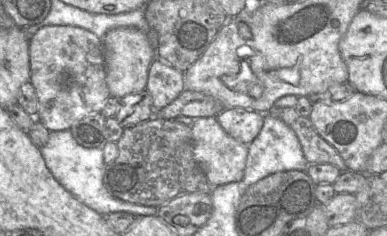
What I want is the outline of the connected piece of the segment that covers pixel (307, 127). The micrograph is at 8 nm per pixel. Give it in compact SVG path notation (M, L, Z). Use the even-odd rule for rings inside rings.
M274 106L269 113L281 119L296 133L301 144L303 155L308 164L327 163L336 166L341 172L348 170L336 149L317 133L309 117L301 116L294 107L277 108Z

